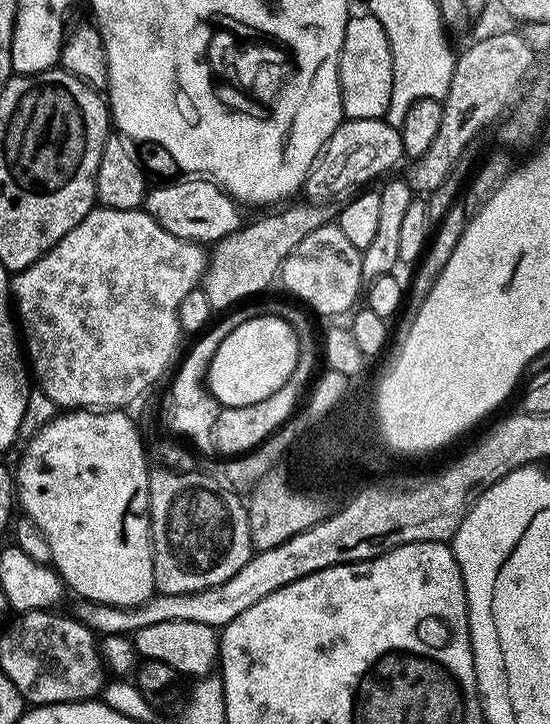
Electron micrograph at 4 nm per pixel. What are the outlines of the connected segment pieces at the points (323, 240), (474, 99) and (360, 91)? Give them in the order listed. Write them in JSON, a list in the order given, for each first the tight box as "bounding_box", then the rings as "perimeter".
[{"bounding_box":[278,222,366,317],"perimeter":[[[333,222],[322,230],[314,230],[314,234],[286,258],[278,280],[281,285],[284,283],[290,295],[297,296],[318,315],[347,317],[362,300],[362,289],[366,284],[364,254],[346,239],[339,223]]]},{"bounding_box":[406,32,534,193],"perimeter":[[[500,32],[497,36],[488,36],[477,42],[473,48],[460,52],[453,85],[442,101],[442,130],[434,138],[434,146],[426,150],[424,156],[406,173],[406,179],[412,185],[413,193],[436,192],[452,176],[456,163],[464,156],[464,151],[479,138],[480,132],[495,125],[509,111],[510,105],[521,91],[520,83],[532,72],[534,55],[530,46],[516,32]]]},{"bounding_box":[340,14,394,120],"perimeter":[[[373,14],[353,15],[346,26],[340,55],[340,89],[348,120],[382,120],[394,94],[394,54],[386,30]]]}]

